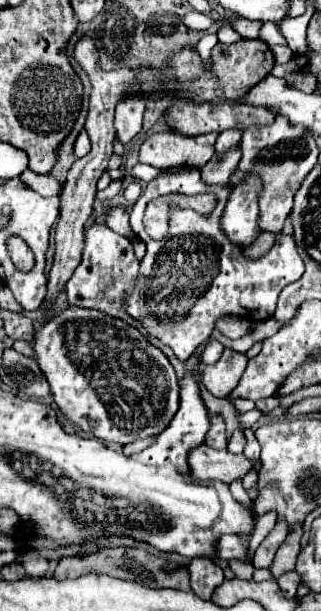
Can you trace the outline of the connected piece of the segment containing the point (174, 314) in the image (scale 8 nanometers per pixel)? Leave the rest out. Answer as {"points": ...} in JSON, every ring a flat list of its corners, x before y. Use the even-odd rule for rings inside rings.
{"points":[[189,170,189,178,187,180,181,180,179,176,183,174,165,174,165,176,159,176,155,180,151,180,143,194,139,196,139,200,135,202,133,210,131,210,131,228,133,232,141,238,146,246,145,258,141,260,141,268,139,268,139,278,135,280,135,286,131,290,131,296,125,296,125,312,143,324,143,328,149,332,149,336,153,338,159,338,165,346,169,346,173,350,173,354,179,358,179,360,187,360,207,338,209,334,213,332,215,328,215,322,223,316,239,316,239,318,247,318,249,322,263,322,267,318,273,316,275,312,275,306,277,306,277,298,281,294,281,290,299,280,299,276,303,274,303,260,297,252,297,246,295,246,295,238,293,236,285,236,285,234,277,234,275,236,275,244,273,248,257,258,257,260,251,260,243,254,243,248,239,244,233,244,227,234,223,232,221,228,221,216,223,216,223,210,225,210,225,204,229,200,229,194,231,194,231,188,229,186,217,186,217,184,205,184,201,180,201,174,199,170],[171,192,183,192,183,194,189,194,189,196,195,196,195,194,205,194,205,192,211,192,217,196,217,206,213,210,213,214,209,218,203,218,201,214,197,214,195,210,175,210,169,218,169,234,165,241,159,242,151,240,147,235,143,226,143,212,147,208,147,204,159,196,165,196,165,194,171,194]]}

